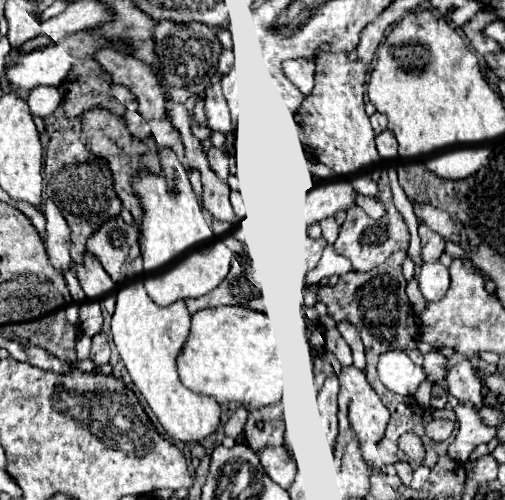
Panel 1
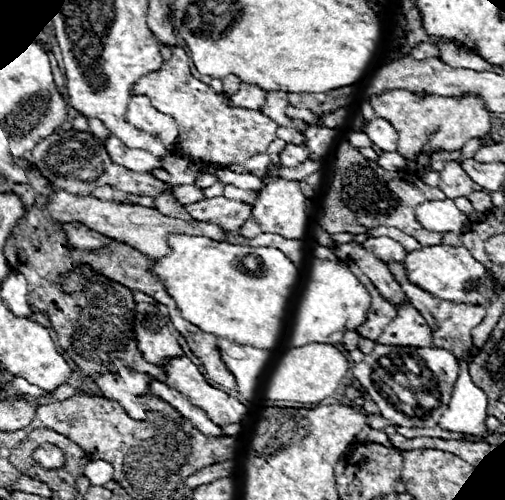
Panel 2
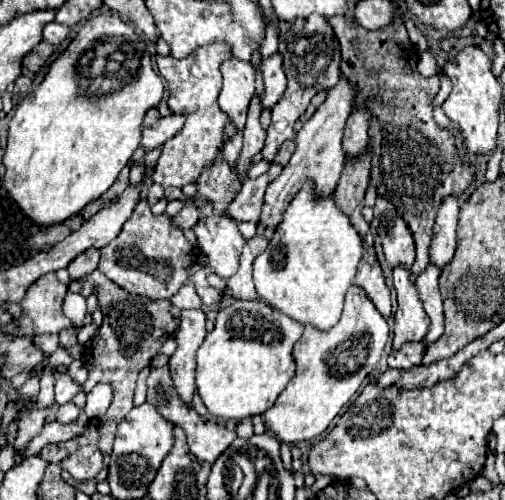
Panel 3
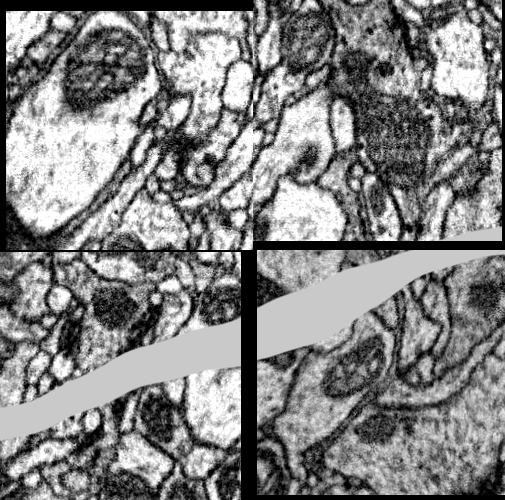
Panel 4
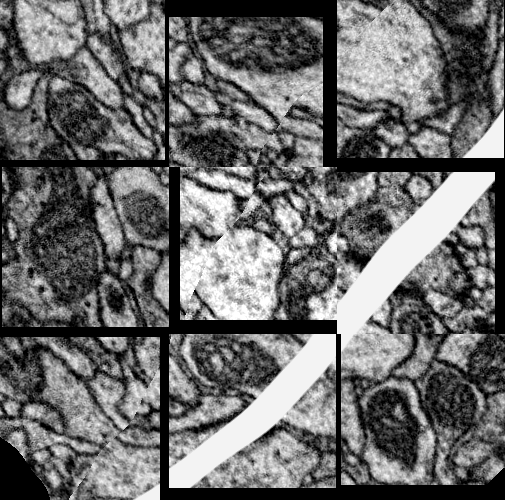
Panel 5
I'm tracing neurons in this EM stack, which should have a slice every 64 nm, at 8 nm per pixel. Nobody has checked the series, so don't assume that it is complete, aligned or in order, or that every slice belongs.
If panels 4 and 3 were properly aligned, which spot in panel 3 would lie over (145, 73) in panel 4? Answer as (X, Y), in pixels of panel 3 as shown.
(144, 77)

